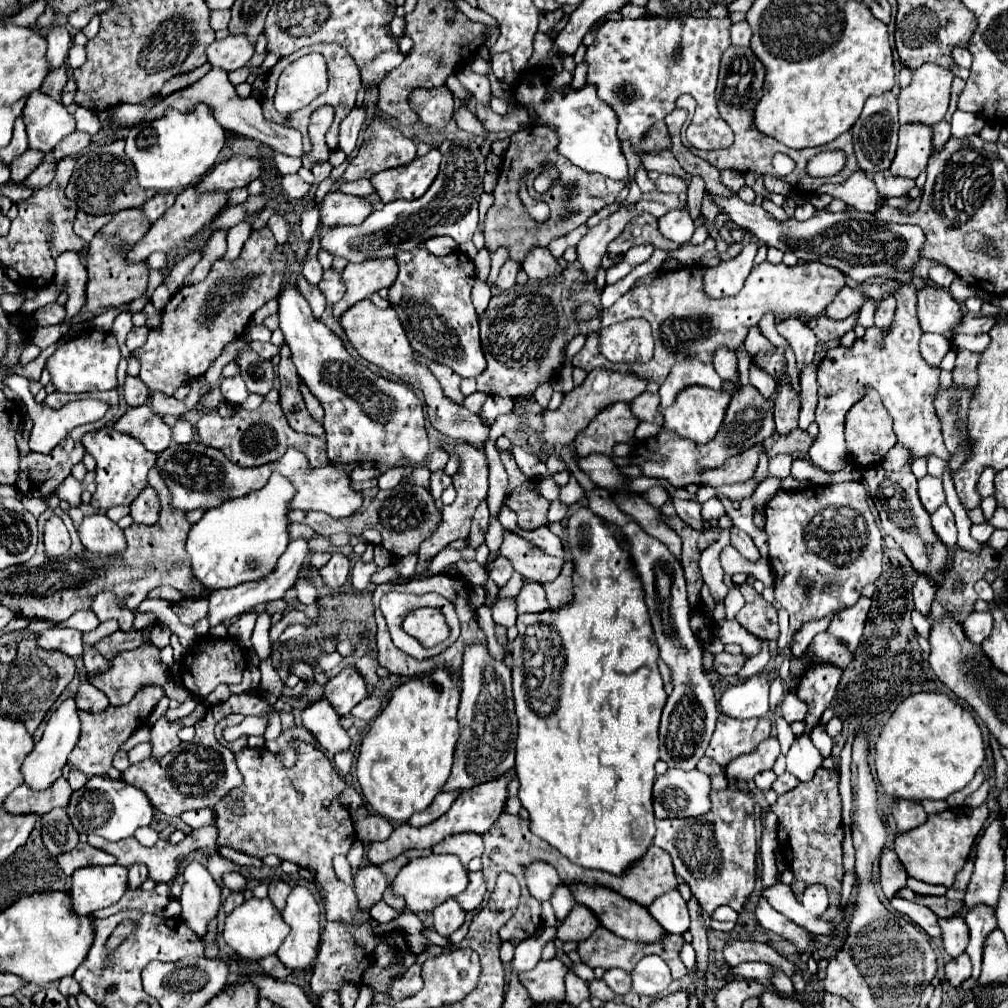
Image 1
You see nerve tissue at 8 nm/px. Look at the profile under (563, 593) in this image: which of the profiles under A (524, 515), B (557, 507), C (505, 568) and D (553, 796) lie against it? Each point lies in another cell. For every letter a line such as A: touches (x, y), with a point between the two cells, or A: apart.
A: apart
B: apart
C: apart
D: touches (573, 587)

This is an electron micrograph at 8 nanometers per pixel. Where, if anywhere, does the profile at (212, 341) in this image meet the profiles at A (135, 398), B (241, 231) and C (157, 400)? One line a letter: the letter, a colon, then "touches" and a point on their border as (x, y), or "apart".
A: touches (144, 382)
B: touches (240, 253)
C: touches (162, 391)

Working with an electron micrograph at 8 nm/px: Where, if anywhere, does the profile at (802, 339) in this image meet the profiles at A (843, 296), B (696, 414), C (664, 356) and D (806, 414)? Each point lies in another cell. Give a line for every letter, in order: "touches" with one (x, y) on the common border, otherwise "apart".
A: apart
B: apart
C: touches (791, 317)
D: touches (804, 367)

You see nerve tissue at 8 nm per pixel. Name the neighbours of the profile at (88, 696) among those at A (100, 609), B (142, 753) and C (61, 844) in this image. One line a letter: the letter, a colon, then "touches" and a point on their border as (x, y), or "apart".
A: apart
B: apart
C: apart

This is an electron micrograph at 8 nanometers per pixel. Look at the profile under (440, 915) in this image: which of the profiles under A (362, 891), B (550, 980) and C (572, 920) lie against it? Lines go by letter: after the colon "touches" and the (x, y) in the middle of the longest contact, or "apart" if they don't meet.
A: apart
B: apart
C: apart

